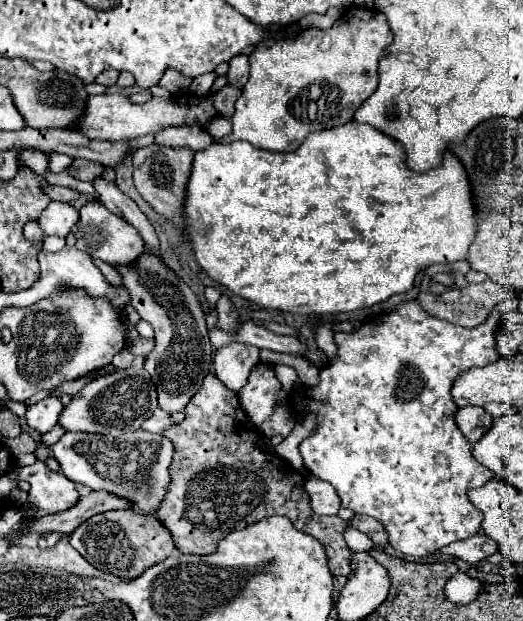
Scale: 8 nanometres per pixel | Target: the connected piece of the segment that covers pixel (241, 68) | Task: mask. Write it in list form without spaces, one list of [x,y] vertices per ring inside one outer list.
[[[238,54],[234,56],[230,62],[230,70],[228,70],[228,84],[242,90],[246,80],[248,80],[248,74],[250,74],[250,64],[248,64],[248,56],[244,54]]]

